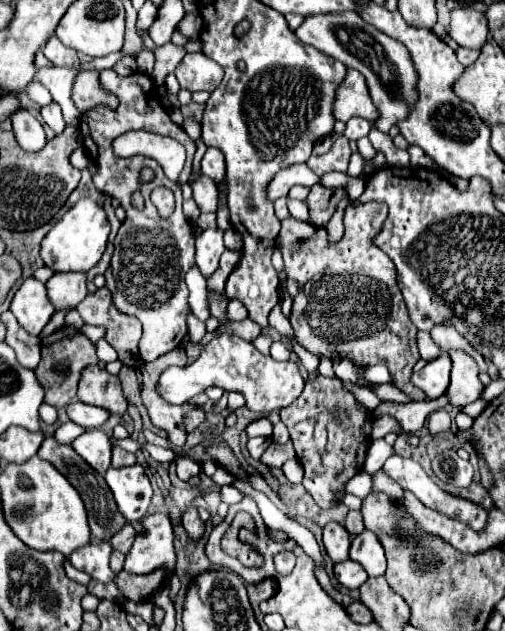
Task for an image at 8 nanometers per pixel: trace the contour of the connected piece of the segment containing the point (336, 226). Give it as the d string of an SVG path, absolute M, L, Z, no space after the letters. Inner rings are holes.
M345 191L345 195L340 201L333 217L330 219L329 223L326 226L326 230L328 232L329 241L334 243L338 241L344 232L344 225L343 225L343 214L344 209L346 208L349 201L349 195L347 191Z

